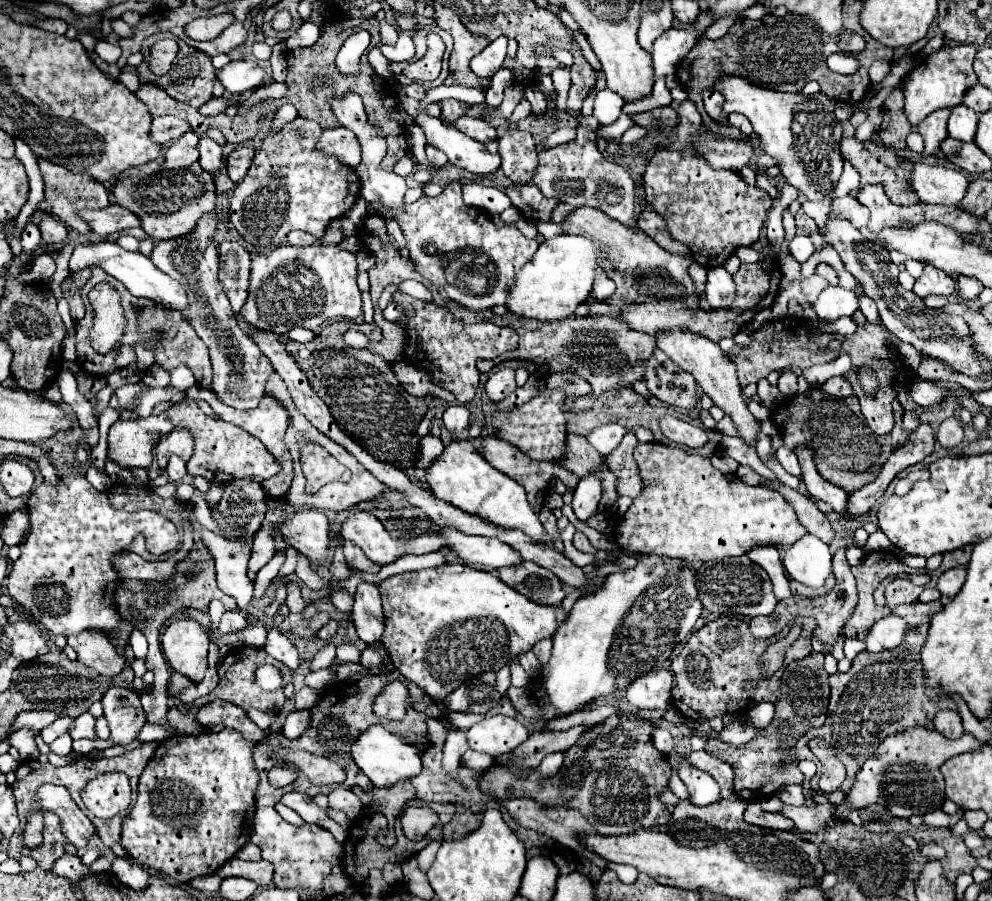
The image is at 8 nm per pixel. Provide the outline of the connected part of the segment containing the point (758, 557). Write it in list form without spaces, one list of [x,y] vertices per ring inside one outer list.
[[[774,546],[754,548],[754,550],[748,552],[748,558],[768,572],[768,576],[774,584],[774,594],[776,594],[778,600],[784,600],[792,594],[790,586],[788,586],[788,578],[786,578],[784,568],[782,568],[782,562],[778,560],[778,550]]]

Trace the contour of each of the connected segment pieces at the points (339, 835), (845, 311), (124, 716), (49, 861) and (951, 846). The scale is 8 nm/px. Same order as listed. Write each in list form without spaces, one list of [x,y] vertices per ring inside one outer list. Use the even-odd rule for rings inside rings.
[[[286,792],[280,802],[284,802],[288,808],[292,808],[292,810],[294,810],[300,818],[304,818],[308,824],[324,826],[326,830],[330,830],[330,832],[334,834],[334,838],[336,838],[340,844],[344,844],[344,840],[346,840],[346,828],[342,828],[340,824],[336,824],[336,822],[328,816],[326,808],[320,808],[310,796],[300,794],[300,792]]]
[[[856,282],[856,292],[846,290],[840,286],[828,286],[818,302],[814,304],[814,310],[820,320],[834,322],[840,316],[852,316],[858,310],[858,298],[864,294],[864,288],[860,282]]]
[[[110,686],[102,698],[104,716],[110,726],[110,736],[116,744],[130,744],[138,730],[146,724],[140,698],[130,688]]]
[[[40,846],[38,850],[32,850],[32,852],[28,852],[28,856],[32,856],[32,858],[36,858],[36,862],[38,862],[38,866],[40,868],[44,868],[44,870],[52,870],[52,866],[54,866],[54,862],[62,856],[62,854],[72,854],[72,848],[68,846]],[[42,860],[46,860],[46,862],[42,862]]]
[[[922,826],[920,830],[916,828],[916,840],[920,844],[924,842],[936,842],[946,848],[946,856],[940,860],[946,872],[946,878],[954,882],[960,874],[972,872],[976,866],[976,858],[970,856],[962,836],[954,836],[948,828],[934,828],[934,826]]]

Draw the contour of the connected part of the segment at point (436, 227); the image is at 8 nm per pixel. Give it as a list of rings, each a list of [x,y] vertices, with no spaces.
[[[450,182],[436,198],[420,198],[396,212],[376,202],[366,206],[368,214],[396,220],[406,236],[406,248],[410,250],[416,270],[428,278],[444,298],[450,298],[472,312],[506,304],[516,270],[520,270],[538,250],[538,240],[528,240],[514,226],[498,228],[484,210],[466,206],[462,202],[460,182]]]

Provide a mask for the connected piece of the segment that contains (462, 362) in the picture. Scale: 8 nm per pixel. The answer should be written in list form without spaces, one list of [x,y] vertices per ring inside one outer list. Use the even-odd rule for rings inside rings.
[[[394,292],[394,302],[404,310],[404,316],[398,318],[398,324],[406,330],[406,348],[402,358],[424,370],[434,384],[452,392],[460,404],[470,402],[480,384],[476,362],[480,358],[498,358],[506,350],[514,350],[518,346],[518,336],[512,328],[500,328],[492,322],[464,324],[456,320],[448,308],[424,304],[402,292]]]

